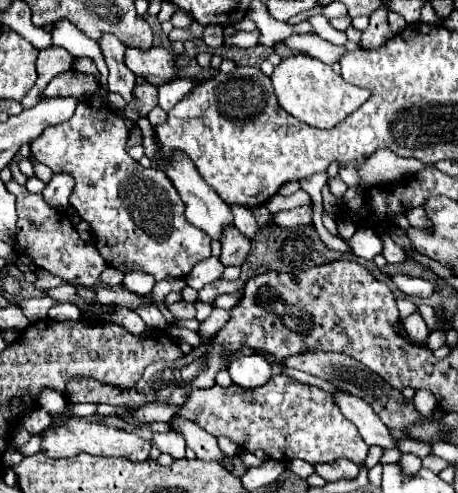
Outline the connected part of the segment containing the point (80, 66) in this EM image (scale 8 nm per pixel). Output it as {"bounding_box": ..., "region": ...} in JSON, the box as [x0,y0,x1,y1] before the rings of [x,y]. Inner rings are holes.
{"bounding_box":[72,58,100,76],"region":[[[76,58],[76,60],[74,60],[74,64],[72,64],[72,70],[84,72],[84,74],[94,74],[94,76],[100,76],[92,58]]]}

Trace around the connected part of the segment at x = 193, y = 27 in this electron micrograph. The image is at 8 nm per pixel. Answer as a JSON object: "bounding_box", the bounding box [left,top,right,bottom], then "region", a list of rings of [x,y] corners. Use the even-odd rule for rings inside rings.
{"bounding_box":[168,20,204,42],"region":[[[193,20],[192,24],[187,29],[173,28],[170,34],[168,34],[168,39],[171,42],[200,42],[203,39],[203,31],[204,26]]]}

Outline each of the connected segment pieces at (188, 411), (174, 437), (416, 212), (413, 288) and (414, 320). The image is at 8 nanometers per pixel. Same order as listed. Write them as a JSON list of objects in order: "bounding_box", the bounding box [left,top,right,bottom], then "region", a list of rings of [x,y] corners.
[{"bounding_box":[178,374,368,466],"region":[[[286,374],[272,376],[264,386],[252,390],[236,386],[222,388],[218,384],[206,390],[196,390],[178,416],[196,422],[212,436],[228,436],[248,452],[264,450],[268,458],[278,462],[302,458],[316,466],[348,458],[354,464],[360,464],[368,454],[368,444],[364,444],[358,428],[344,418],[334,402],[334,394],[302,384]]]},{"bounding_box":[152,430,186,458],"region":[[[168,430],[168,432],[164,432],[164,434],[154,432],[154,434],[152,434],[152,440],[154,440],[154,444],[158,446],[160,452],[166,452],[166,454],[170,454],[170,456],[174,456],[174,458],[184,458],[186,444],[184,444],[184,438],[182,438],[180,434],[176,434],[176,432],[172,432],[172,430]]]},{"bounding_box":[406,207,432,228],"region":[[[415,207],[409,210],[406,217],[411,226],[416,228],[432,228],[432,223],[426,218],[423,207]]]},{"bounding_box":[390,274,436,298],"region":[[[394,274],[390,276],[390,280],[398,286],[400,292],[404,292],[406,296],[410,298],[428,298],[434,294],[436,286],[428,280],[422,280],[422,278],[414,278],[414,276],[406,276],[406,274]]]},{"bounding_box":[404,314,430,348],"region":[[[416,314],[416,316],[408,316],[408,318],[404,320],[404,330],[406,330],[406,334],[408,334],[408,338],[410,338],[412,342],[416,342],[418,346],[426,348],[430,330],[426,328],[426,324],[424,324],[424,320],[422,320],[420,314]]]}]

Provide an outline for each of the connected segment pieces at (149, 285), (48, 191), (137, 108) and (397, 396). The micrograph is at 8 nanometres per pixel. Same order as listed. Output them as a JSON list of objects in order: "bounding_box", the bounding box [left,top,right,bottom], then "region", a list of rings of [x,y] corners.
[{"bounding_box":[122,272,156,296],"region":[[[132,272],[132,274],[126,274],[124,276],[124,282],[122,284],[124,284],[126,290],[144,296],[144,294],[150,294],[152,292],[156,280],[154,280],[154,276],[148,276],[144,272]]]},{"bounding_box":[42,172,74,210],"region":[[[60,172],[60,174],[54,174],[52,180],[46,184],[42,196],[44,200],[48,200],[48,204],[52,208],[60,208],[60,210],[68,210],[68,198],[72,194],[72,186],[74,186],[74,180],[72,176],[68,176],[66,172]]]},{"bounding_box":[124,82,158,120],"region":[[[144,82],[144,84],[136,86],[136,102],[128,104],[124,108],[124,114],[130,120],[136,120],[136,116],[148,114],[156,104],[158,104],[158,90],[156,90],[156,86],[150,84],[150,82]]]},{"bounding_box":[286,352,422,430],"region":[[[306,352],[300,356],[294,356],[292,360],[286,360],[288,368],[296,368],[314,376],[320,376],[332,384],[336,384],[338,388],[346,390],[352,396],[358,396],[362,400],[366,400],[374,412],[380,416],[380,420],[390,428],[390,430],[406,430],[410,428],[416,420],[420,420],[422,416],[414,410],[414,404],[410,400],[404,400],[400,390],[392,388],[388,382],[384,382],[380,376],[376,376],[370,368],[364,368],[364,364],[356,364],[356,360],[344,356],[344,354],[330,354],[330,352]]]}]

